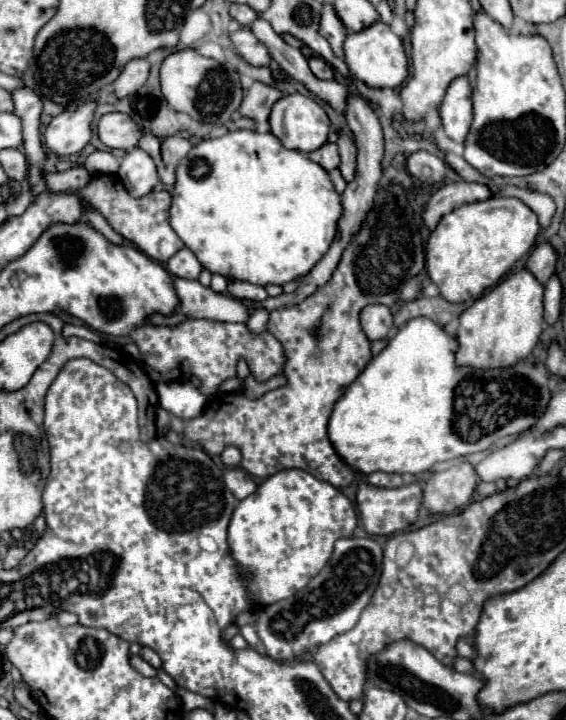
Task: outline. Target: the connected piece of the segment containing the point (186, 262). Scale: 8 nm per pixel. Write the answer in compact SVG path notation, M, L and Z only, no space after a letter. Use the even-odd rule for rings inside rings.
M186 247L180 249L176 255L172 255L166 267L174 277L182 277L182 279L198 279L202 271L202 265L198 263L196 255Z

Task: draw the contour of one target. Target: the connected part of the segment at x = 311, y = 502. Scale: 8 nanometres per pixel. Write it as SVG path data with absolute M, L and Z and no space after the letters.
M284 469L238 503L228 527L228 545L244 571L254 573L250 591L260 607L266 607L306 587L328 563L336 539L352 537L356 523L352 503L336 487L302 469Z

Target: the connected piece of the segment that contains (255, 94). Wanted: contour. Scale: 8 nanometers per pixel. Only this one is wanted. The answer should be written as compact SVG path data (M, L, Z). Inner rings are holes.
M254 83L252 89L244 95L238 113L242 117L254 119L254 121L268 121L272 105L280 97L282 97L282 93L276 87L270 87L270 85L264 85L264 83Z

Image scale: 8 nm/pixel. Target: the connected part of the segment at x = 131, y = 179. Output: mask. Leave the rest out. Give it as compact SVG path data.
M138 147L124 155L124 161L118 169L118 177L122 179L126 191L130 191L130 195L134 195L136 199L148 195L160 181L152 157Z

